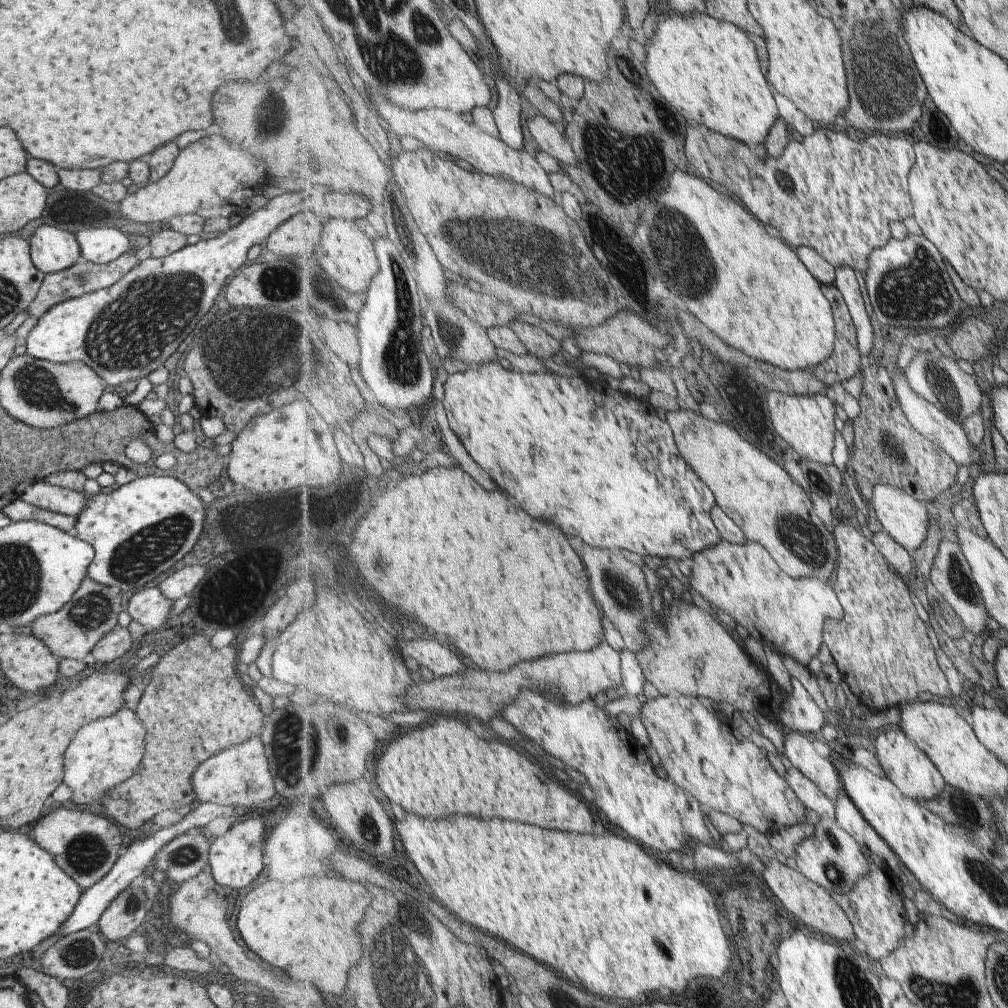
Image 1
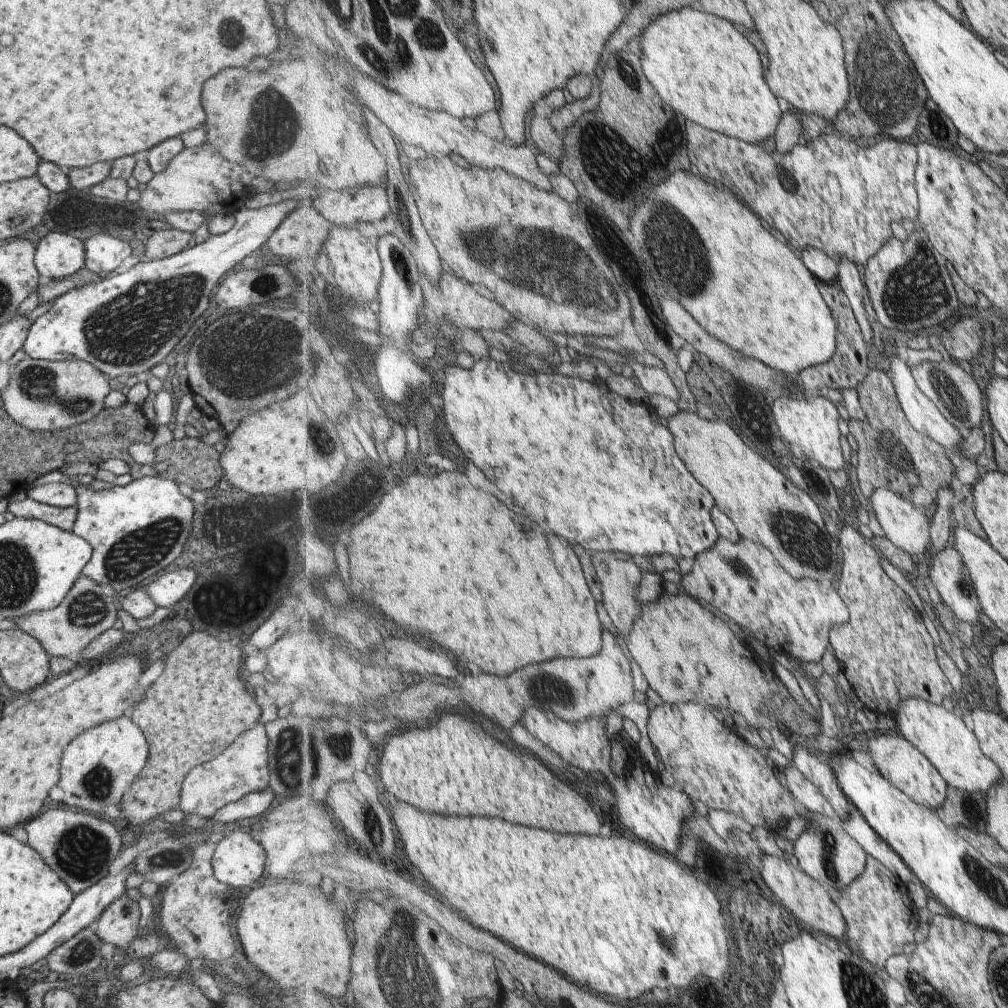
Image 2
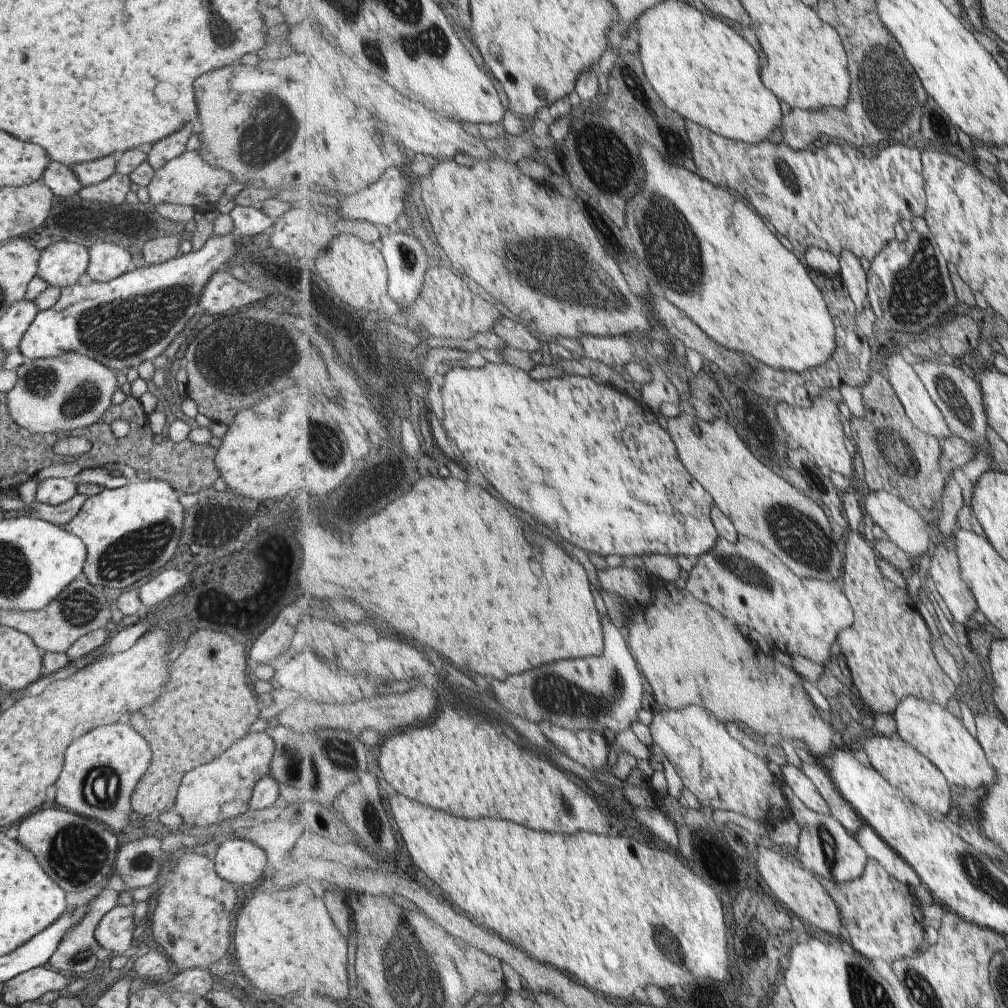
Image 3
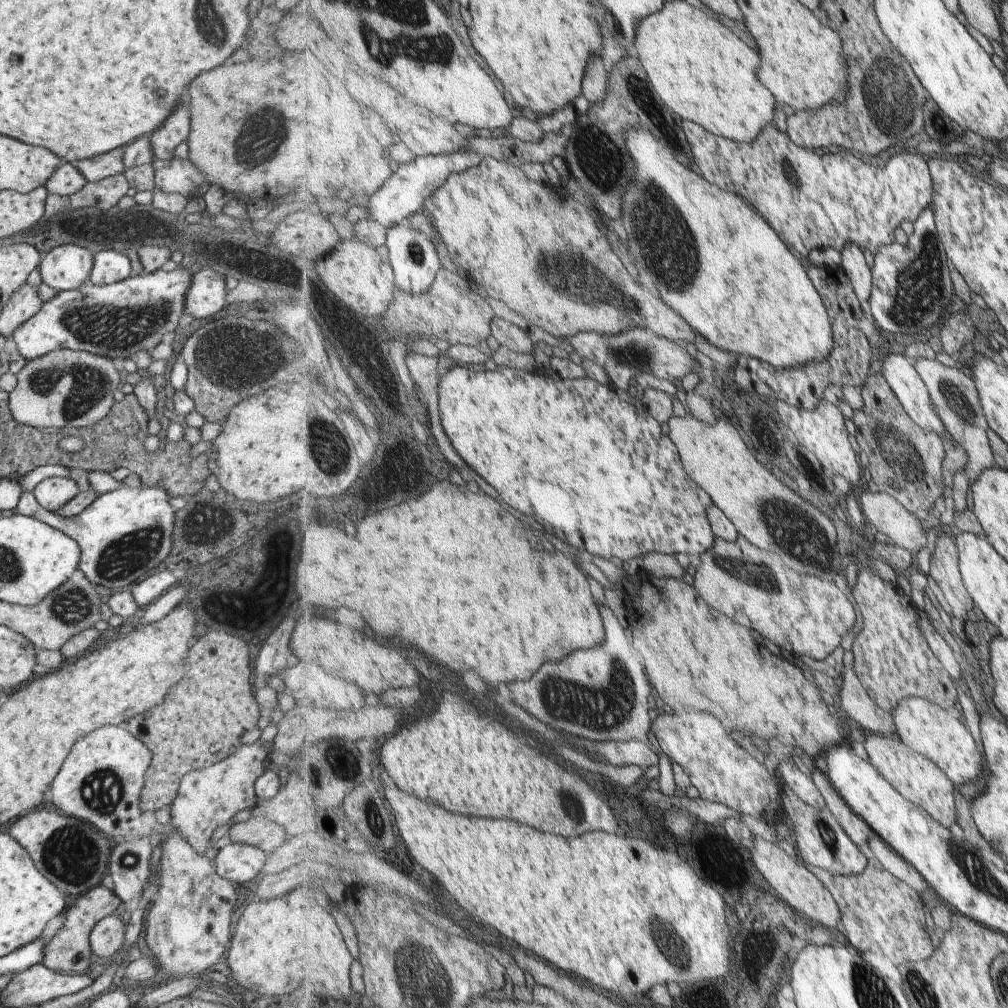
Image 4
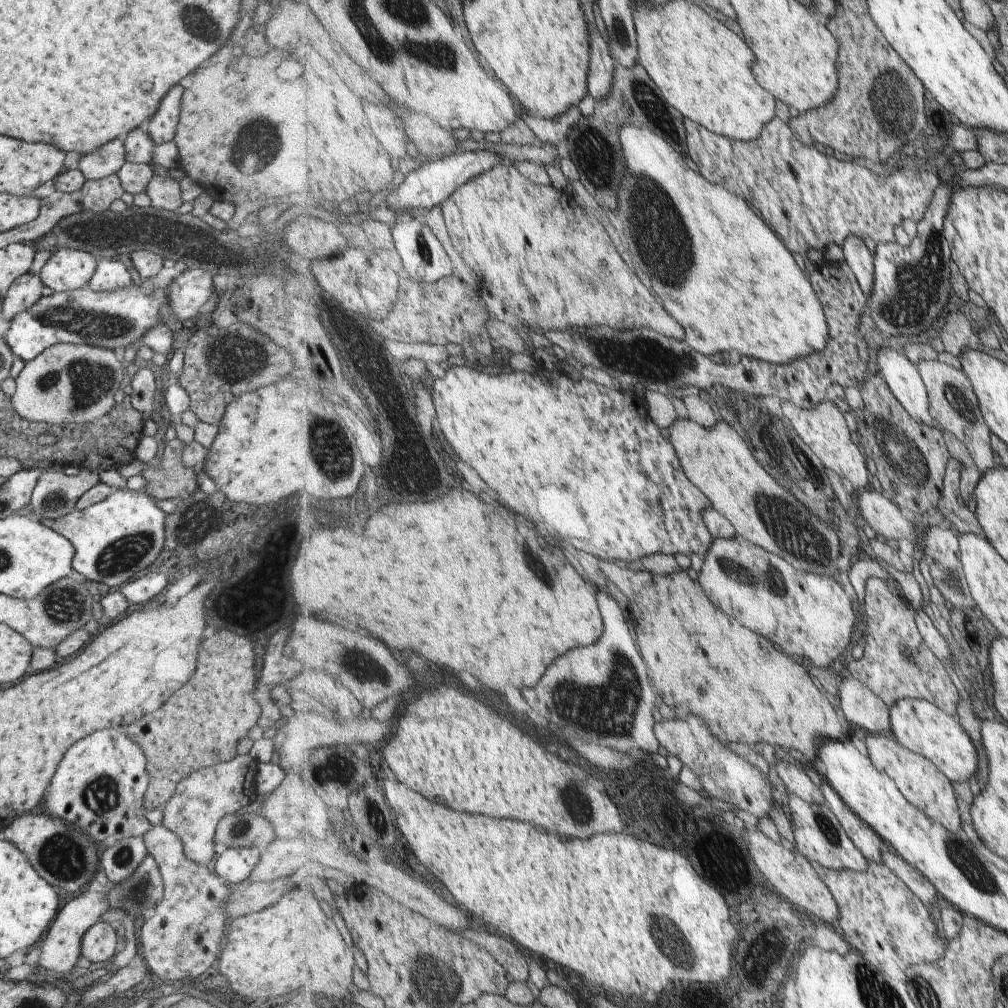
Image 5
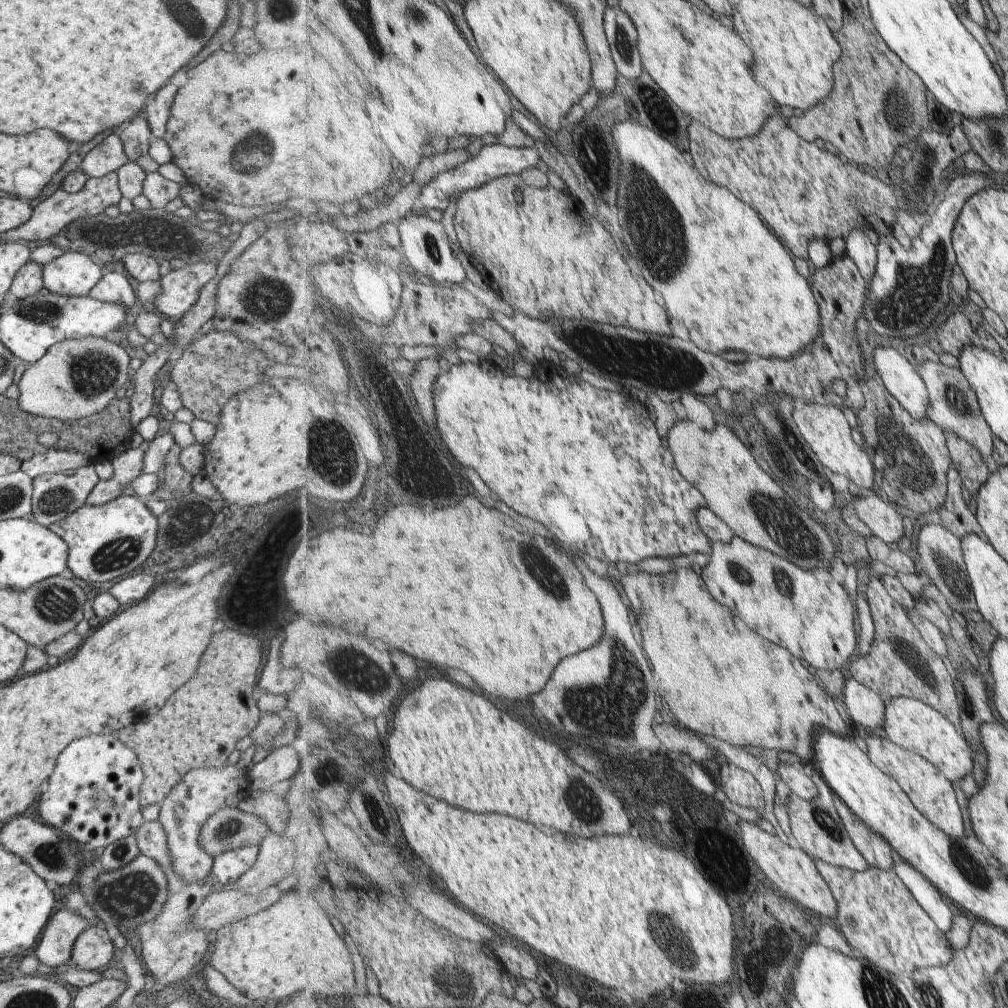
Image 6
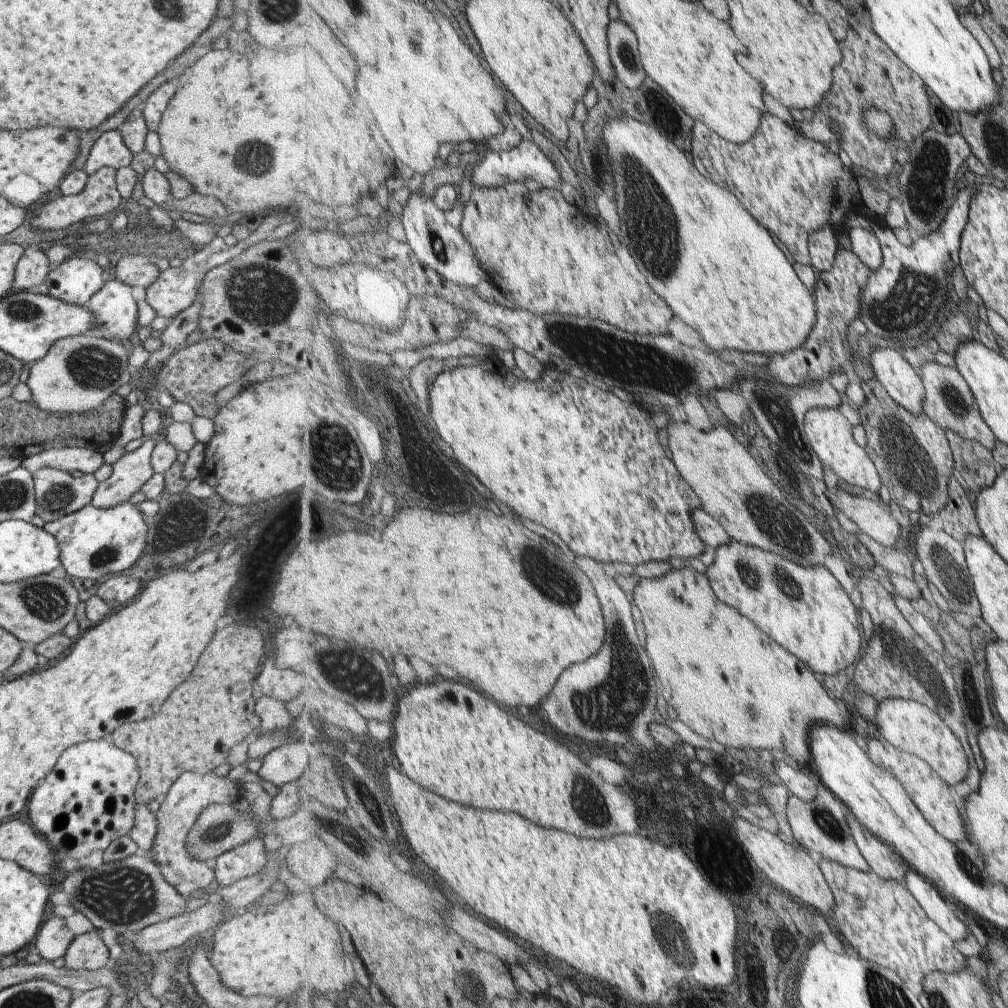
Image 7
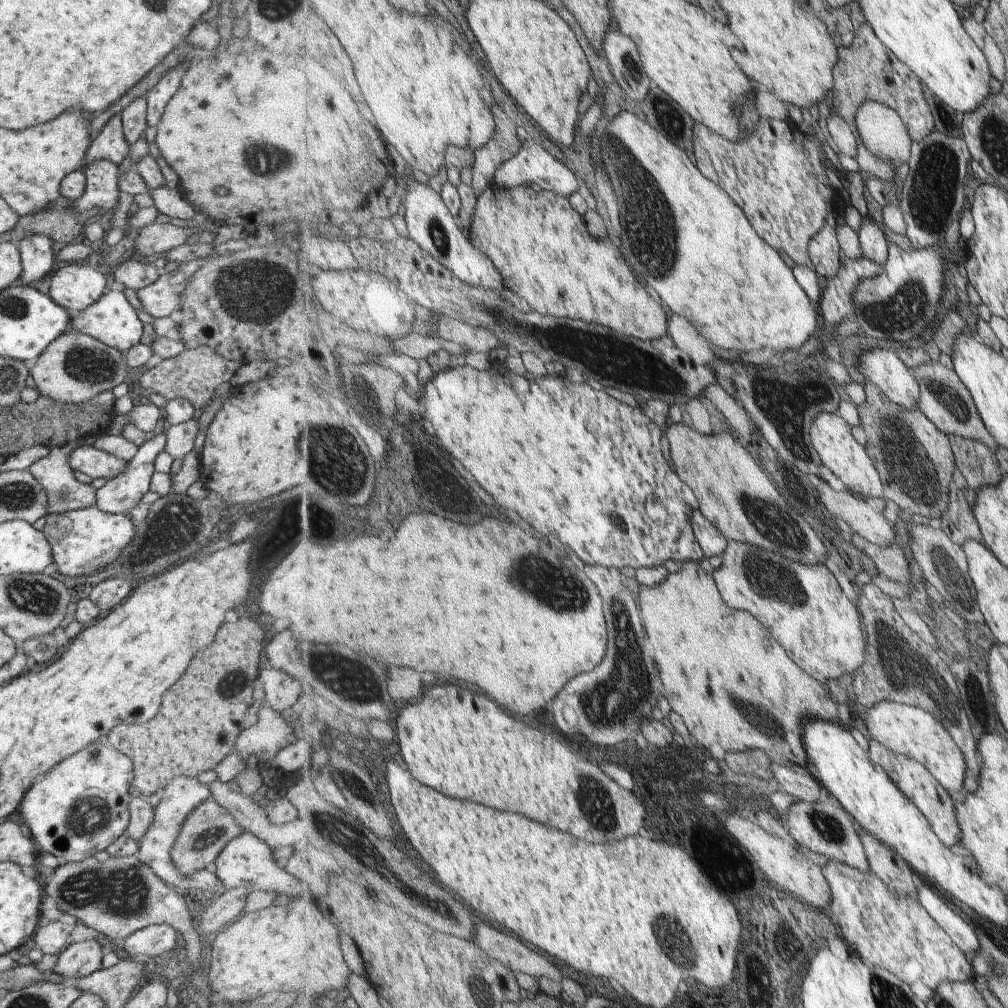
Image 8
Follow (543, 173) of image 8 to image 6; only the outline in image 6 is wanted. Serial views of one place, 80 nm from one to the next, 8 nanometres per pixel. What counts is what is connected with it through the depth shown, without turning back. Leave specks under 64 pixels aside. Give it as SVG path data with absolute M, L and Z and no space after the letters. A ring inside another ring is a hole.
M501 143L485 145L479 154L471 156L465 164L459 165L454 171L436 174L437 176L422 188L421 195L414 206L444 211L449 206L449 202L463 191L486 185L499 177L521 174L527 168L538 168L541 172L546 172L548 168L533 145L527 144L523 148L508 147Z

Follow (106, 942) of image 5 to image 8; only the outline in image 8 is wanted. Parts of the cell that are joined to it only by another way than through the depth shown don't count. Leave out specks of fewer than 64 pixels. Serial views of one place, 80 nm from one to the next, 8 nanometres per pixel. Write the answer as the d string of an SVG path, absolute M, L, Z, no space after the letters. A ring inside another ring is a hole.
M93 939L69 944L59 953L57 961L54 962L55 965L52 971L62 976L71 984L73 980L77 980L77 978L81 978L82 976L87 976L101 968L101 954L101 947Z

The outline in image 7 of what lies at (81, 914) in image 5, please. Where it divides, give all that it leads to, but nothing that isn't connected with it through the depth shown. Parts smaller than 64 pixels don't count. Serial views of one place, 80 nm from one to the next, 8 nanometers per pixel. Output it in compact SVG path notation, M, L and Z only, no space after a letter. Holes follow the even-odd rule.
M52 916L39 927L33 944L41 958L53 962L55 958L64 956L68 944L74 937L64 920Z

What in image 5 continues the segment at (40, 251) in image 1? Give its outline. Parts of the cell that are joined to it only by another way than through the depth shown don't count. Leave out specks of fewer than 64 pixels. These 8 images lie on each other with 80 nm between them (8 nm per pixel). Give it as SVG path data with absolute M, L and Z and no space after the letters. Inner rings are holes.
M58 249L41 266L38 277L53 293L74 291L87 284L97 265L87 252Z

